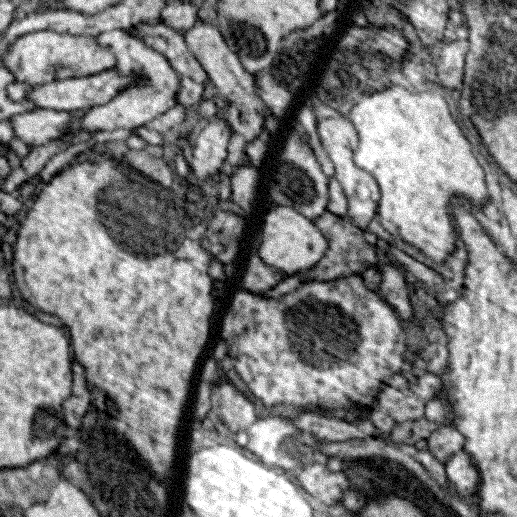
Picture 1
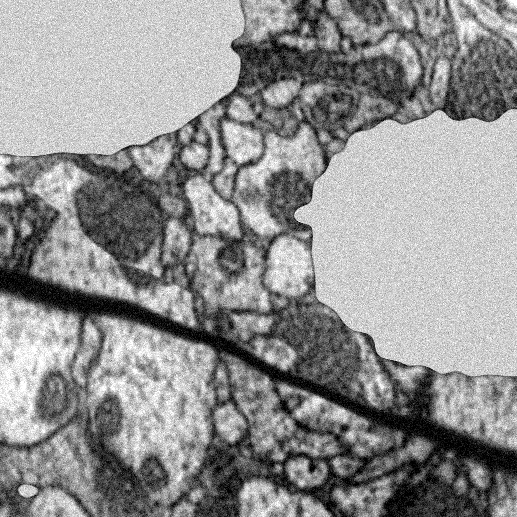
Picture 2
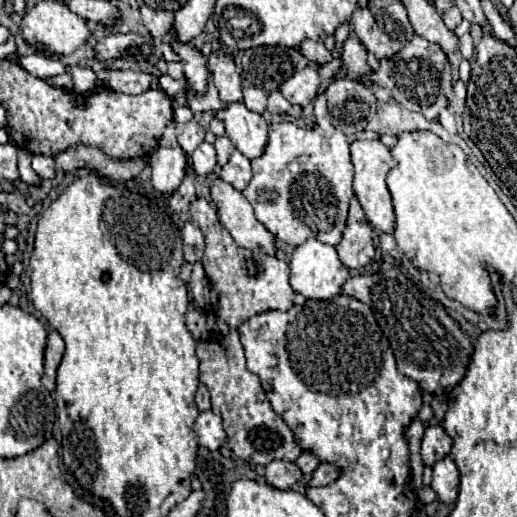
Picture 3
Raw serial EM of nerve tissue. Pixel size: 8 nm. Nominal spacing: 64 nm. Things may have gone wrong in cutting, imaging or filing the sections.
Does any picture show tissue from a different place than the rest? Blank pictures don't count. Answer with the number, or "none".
none

